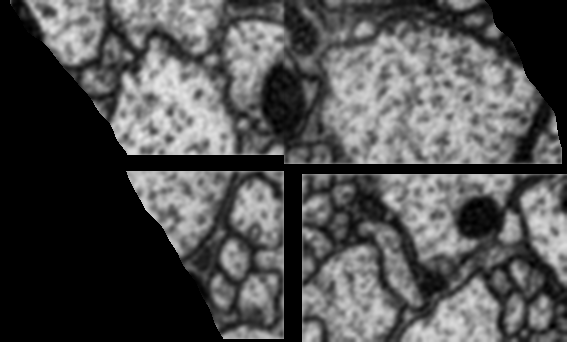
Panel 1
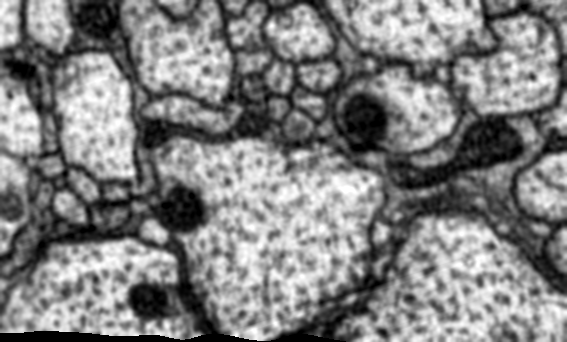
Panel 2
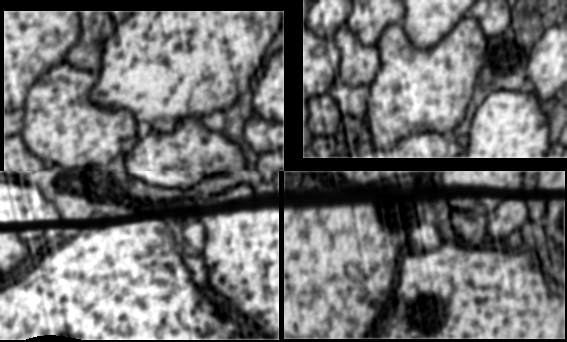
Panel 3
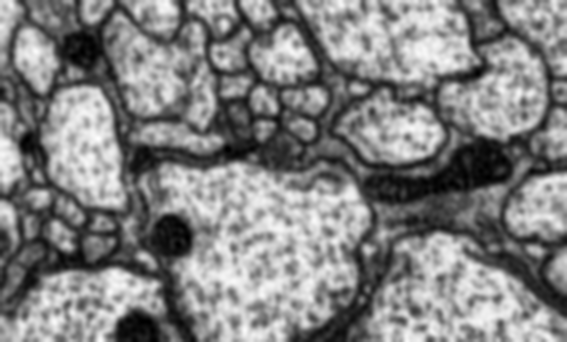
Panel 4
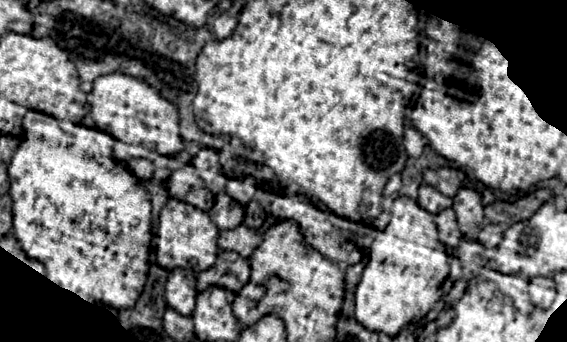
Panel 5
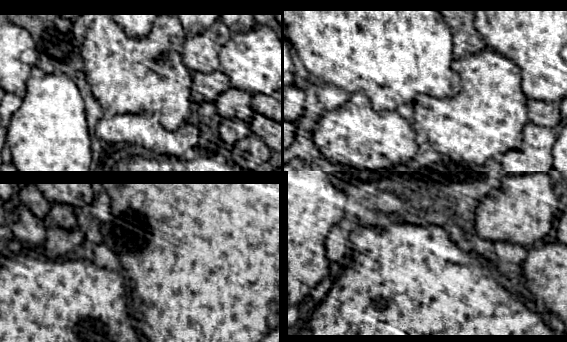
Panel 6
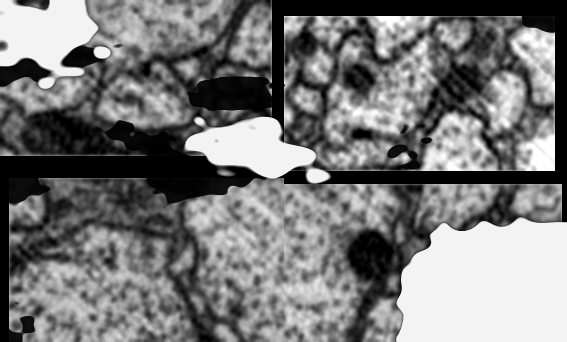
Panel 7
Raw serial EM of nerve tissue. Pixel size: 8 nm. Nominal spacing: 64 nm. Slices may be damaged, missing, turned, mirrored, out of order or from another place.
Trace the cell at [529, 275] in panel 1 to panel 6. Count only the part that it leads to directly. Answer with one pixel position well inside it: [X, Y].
[60, 242]

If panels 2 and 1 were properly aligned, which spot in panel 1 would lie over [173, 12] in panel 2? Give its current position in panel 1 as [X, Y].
[319, 334]

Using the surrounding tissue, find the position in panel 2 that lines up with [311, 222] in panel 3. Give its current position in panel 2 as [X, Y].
[269, 225]

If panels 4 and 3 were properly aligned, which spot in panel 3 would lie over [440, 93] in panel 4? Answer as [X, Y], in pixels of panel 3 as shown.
[129, 125]

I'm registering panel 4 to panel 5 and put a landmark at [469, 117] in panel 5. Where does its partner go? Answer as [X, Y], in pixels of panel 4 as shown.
[116, 314]

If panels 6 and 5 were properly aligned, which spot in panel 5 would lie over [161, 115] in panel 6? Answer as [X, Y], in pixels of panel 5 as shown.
[294, 238]

